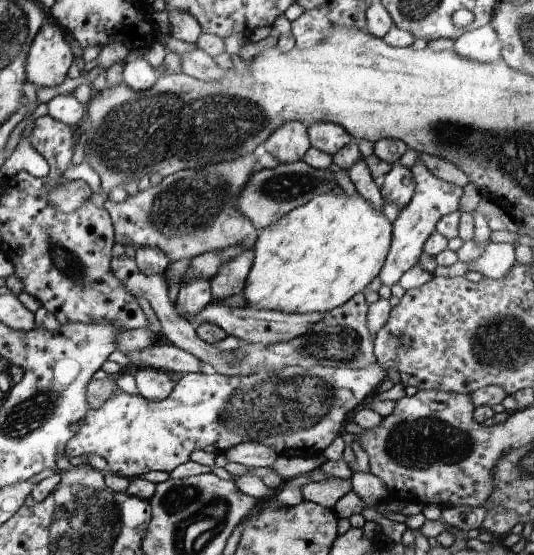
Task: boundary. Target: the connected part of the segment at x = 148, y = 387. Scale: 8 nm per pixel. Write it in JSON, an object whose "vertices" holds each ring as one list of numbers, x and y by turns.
{"vertices":[[139,367,132,371,139,395,146,400,161,401,173,391,174,385,167,372,150,367]]}

